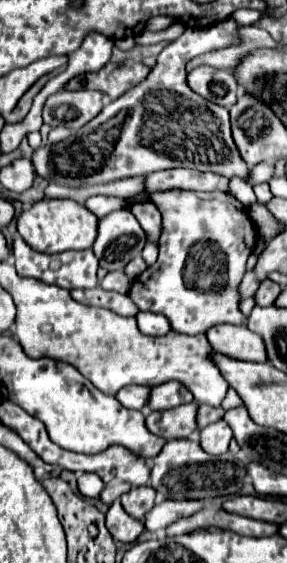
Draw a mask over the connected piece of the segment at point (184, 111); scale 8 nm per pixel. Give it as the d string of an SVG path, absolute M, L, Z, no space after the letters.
M232 17L208 29L186 29L182 37L162 49L144 81L134 85L120 99L108 103L76 137L70 135L52 147L42 145L32 157L36 175L68 183L70 187L98 185L172 167L190 167L214 171L228 179L234 175L246 179L248 165L244 165L240 153L236 153L228 109L204 101L186 85L186 63L192 57L228 47L232 41L236 41L236 21Z

